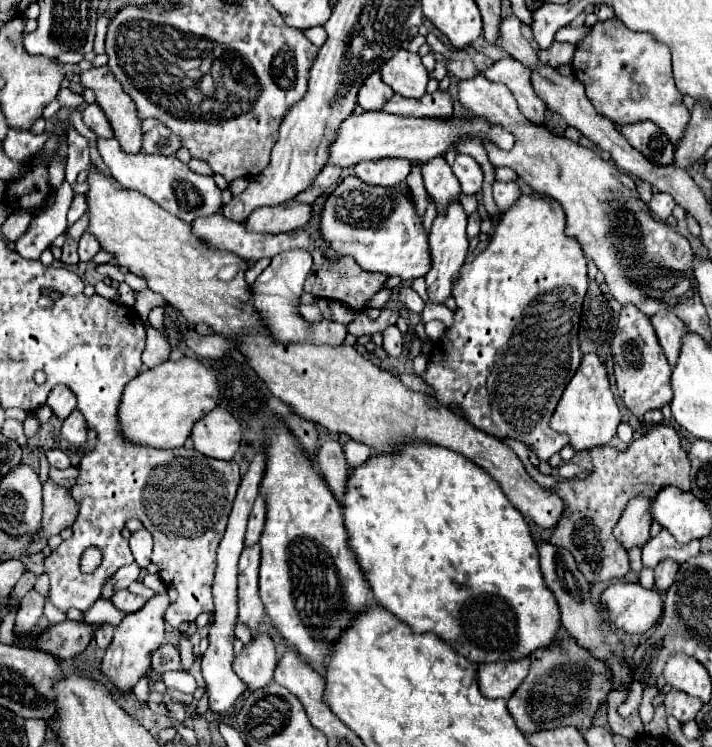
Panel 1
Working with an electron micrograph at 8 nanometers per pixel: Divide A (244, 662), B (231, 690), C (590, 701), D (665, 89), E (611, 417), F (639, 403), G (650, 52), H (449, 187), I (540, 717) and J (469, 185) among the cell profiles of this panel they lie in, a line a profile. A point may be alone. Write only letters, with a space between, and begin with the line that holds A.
A
B
C I
D G
E
F
H
J

